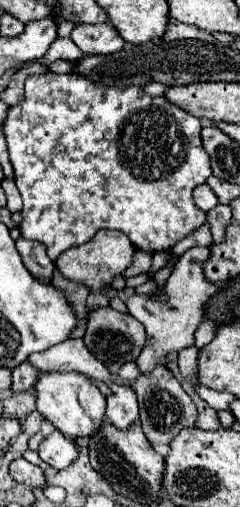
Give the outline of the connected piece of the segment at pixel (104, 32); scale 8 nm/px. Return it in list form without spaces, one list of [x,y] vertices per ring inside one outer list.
[[[76,25],[72,41],[84,55],[110,55],[124,47],[124,39],[112,25]]]

